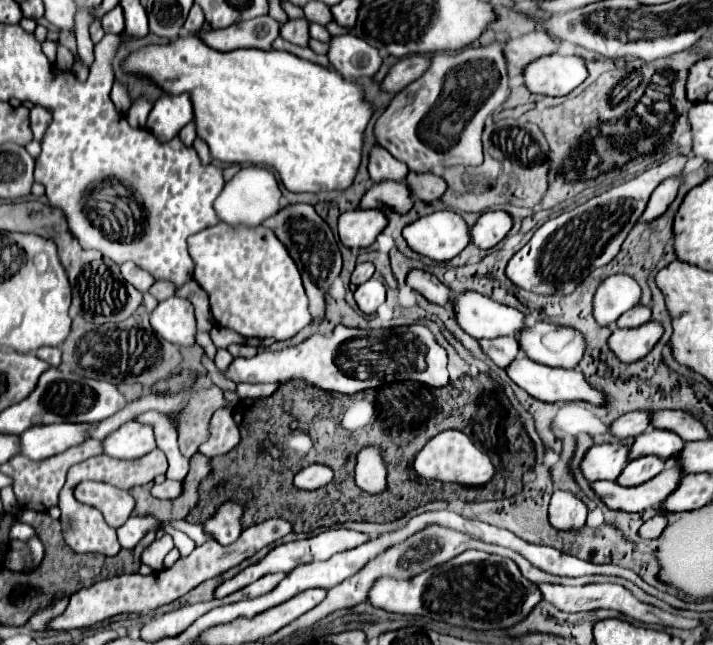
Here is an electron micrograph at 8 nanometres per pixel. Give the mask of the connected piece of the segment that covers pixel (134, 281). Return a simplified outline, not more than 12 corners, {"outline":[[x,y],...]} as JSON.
{"outline":[[134,262],[122,264],[122,276],[140,292],[154,284],[152,274]]}

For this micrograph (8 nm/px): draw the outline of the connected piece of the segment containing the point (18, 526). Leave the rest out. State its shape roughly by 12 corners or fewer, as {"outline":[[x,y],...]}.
{"outline":[[14,520],[8,530],[10,540],[26,542],[36,534],[28,524]]}

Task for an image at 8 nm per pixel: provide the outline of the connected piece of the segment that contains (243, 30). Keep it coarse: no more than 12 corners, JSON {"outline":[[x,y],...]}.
{"outline":[[268,14],[196,32],[214,50],[270,50],[280,22]]}

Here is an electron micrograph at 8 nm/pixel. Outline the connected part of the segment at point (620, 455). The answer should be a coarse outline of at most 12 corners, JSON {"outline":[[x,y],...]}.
{"outline":[[592,446],[582,472],[588,480],[616,480],[630,446]]}

